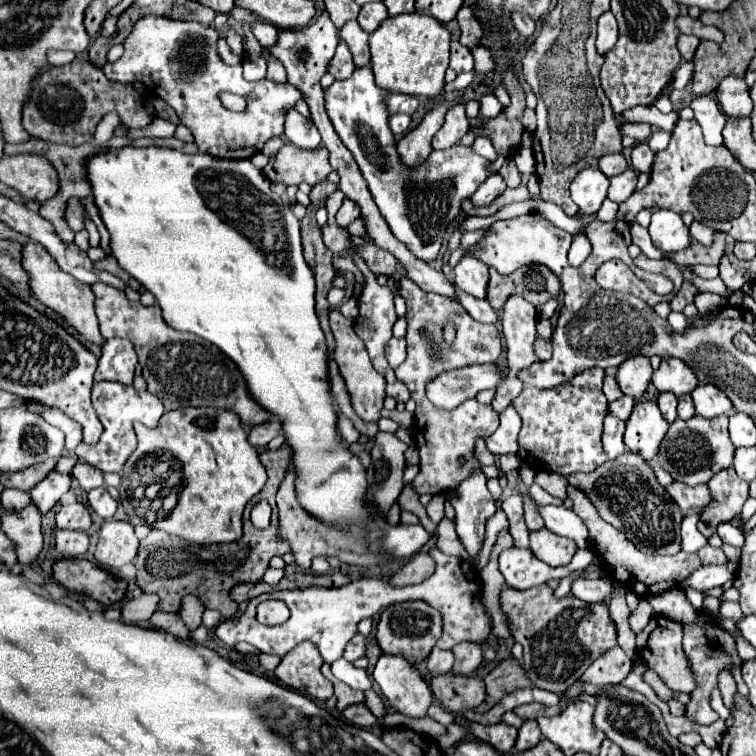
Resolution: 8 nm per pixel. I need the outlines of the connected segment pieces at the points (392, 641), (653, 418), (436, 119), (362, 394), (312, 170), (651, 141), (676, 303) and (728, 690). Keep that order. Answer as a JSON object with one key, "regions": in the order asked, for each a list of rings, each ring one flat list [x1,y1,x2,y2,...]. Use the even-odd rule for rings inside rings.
{"regions":[[[405,601,405,603,395,603,383,609,379,625,377,625,377,643,383,649,383,653,393,653,393,655,403,655,409,663,421,663,429,657,433,651,435,643,441,637,443,621,441,613,433,609,425,601]],[[641,401,633,407,633,413,625,429,625,445,629,451,639,453,645,461,653,459,667,433,669,423,661,415,657,403]],[[449,103,443,105,435,105,421,121,421,125,413,131,409,131,399,143,397,143,397,153,401,157,401,163,407,167,417,167,423,165,425,159,429,157,429,153,433,151,431,147,431,139,433,135,441,129,443,125,443,117,445,111,449,109]],[[337,309,331,311,329,315,329,325,331,325,331,331,335,335,335,361,339,365,339,371,341,371,341,377,345,379,345,385,347,385,347,391,351,395,351,403,353,403,353,409,355,413,365,421,365,423,375,423,377,417,381,417,381,409,383,409,383,399,385,399,385,379,383,375,379,375,371,361,369,361,369,355,367,355,367,349,363,345,363,341,355,335,353,331,353,323,349,319,345,319]],[[283,145,281,151,269,159,263,169,265,177,273,183,299,185,299,183,321,183,329,175,329,153,321,149,297,149,295,145]],[[655,131,649,139,647,139,647,145,655,151,655,153,659,153,661,149,665,149,667,145,669,145,669,139,671,139,671,133,667,133,667,131]],[[683,283,681,285,681,289,677,291,677,295,669,301,669,305,671,305,671,311,683,311,683,307,685,305,689,305,689,303,693,303,693,297,695,297,695,293,697,293,697,289,693,287,693,285,689,285,689,283]],[[723,671,719,675,719,691,721,691,721,697,723,697,723,703,729,711,733,711,735,707,735,693,737,693,737,687,735,687,735,679,729,671]]]}

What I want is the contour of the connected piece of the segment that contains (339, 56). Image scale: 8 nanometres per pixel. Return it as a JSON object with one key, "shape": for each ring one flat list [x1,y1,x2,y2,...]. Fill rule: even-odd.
{"shape":[[339,41,337,51,335,51,333,59,331,59,329,71,331,71,331,75,333,75,335,79,347,79,347,77,351,77,353,69,355,69,355,65,353,65,351,53,349,53,349,49,345,47,345,41]]}

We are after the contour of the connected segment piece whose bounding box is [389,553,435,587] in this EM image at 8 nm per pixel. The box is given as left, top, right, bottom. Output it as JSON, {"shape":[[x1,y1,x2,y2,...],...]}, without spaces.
{"shape":[[417,553,389,579,389,585,397,585,397,587,417,585,417,583,425,581,433,573,433,569,435,569,433,559,429,555]]}

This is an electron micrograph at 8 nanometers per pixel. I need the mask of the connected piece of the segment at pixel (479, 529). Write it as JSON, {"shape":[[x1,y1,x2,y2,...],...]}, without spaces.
{"shape":[[475,471,457,487,457,497,451,499,451,505,455,509,457,535,469,553,469,563,477,567,477,555,485,539,485,521,497,511,483,471]]}

